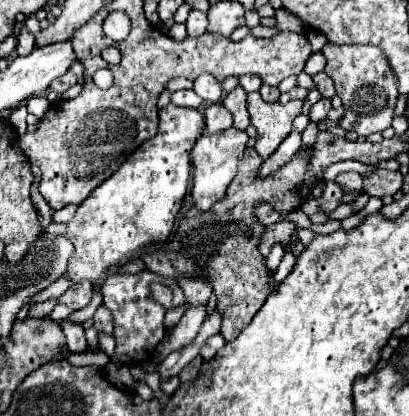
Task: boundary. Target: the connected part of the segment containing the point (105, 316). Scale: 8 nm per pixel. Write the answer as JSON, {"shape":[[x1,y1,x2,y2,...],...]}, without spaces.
{"shape":[[101,305,101,307,97,309,97,313,95,313,95,317,93,317,93,325,95,325,97,331,113,333,113,315,111,315,111,311,109,311,105,305]]}

